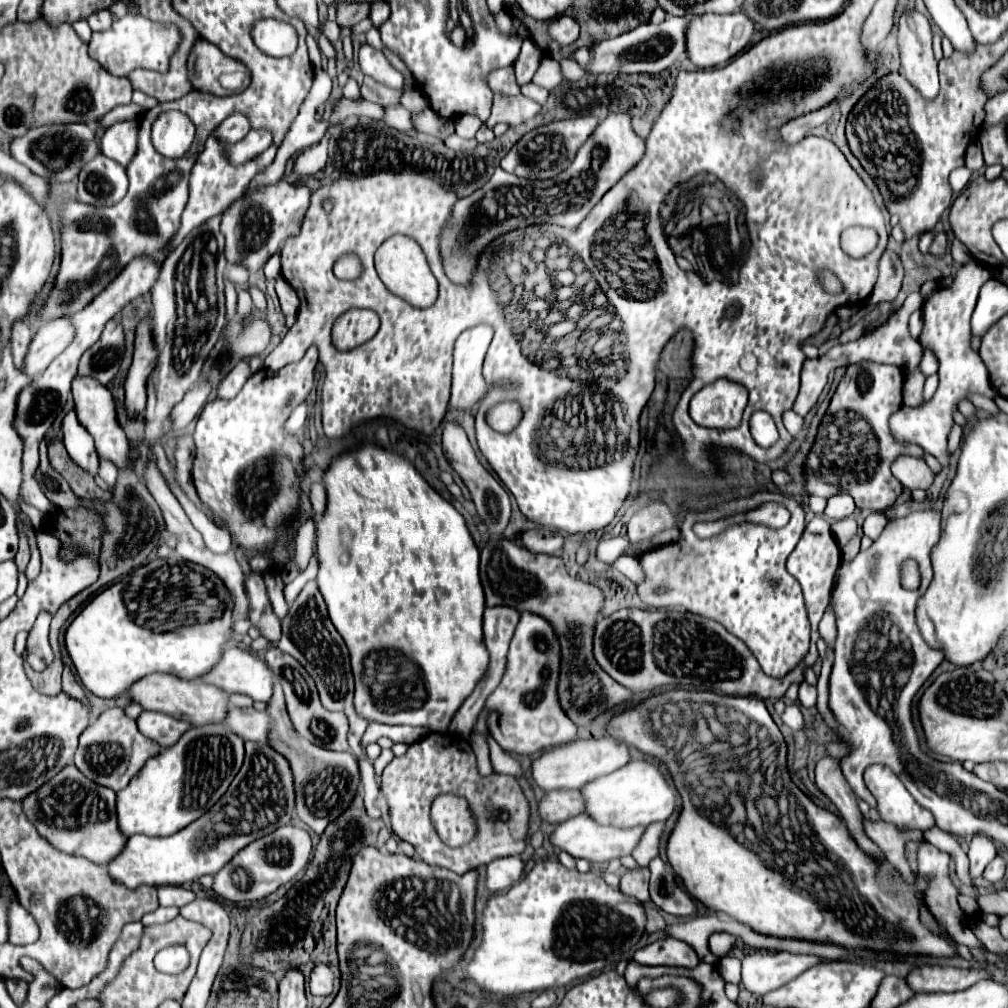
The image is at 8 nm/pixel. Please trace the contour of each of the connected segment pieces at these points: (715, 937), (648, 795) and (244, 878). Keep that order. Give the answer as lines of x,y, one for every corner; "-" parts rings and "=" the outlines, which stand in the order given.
712,933
710,935
710,951
716,957
728,955
736,947
736,937
730,933
=
634,759
630,765
606,775
598,777
598,781
590,781
586,789
582,789
586,797
586,811
600,825
618,825
618,827
634,827
634,825
650,825
656,821
666,821
678,805
678,791
674,783
668,783
658,765
=
286,825
282,829
276,829
274,833
242,849
242,853
238,853
238,857
234,857
230,865
218,871
214,875
214,891
224,899
236,903
258,901
276,891
280,885
288,883
298,871
302,871
310,861
310,851
312,851
312,837
306,829
298,825

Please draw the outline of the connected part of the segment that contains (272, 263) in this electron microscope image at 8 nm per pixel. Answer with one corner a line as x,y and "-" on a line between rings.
280,251
268,259
268,263
264,265
264,275
266,279
276,279
280,275

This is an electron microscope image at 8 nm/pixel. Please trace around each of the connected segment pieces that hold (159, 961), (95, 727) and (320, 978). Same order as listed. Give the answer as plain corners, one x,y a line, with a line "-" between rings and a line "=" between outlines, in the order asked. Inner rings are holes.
170,945
166,949
162,949
156,955
156,969
160,969
162,973
170,973
170,975
178,975
182,973
190,963
190,955
182,945
=
114,707
114,709
106,709
106,711
104,711
92,725
88,725
86,731
80,735
80,745
78,745
78,749
76,749
76,767
78,767
90,781
94,781
94,783
98,783
98,785
102,785
102,787
108,787
108,789
112,789
112,791
122,791
122,789
130,783
130,779
142,769
144,761
146,761
148,757
154,757
158,751
160,751
158,743
146,739
146,737
138,731
136,721
130,719
130,717
124,713
124,709
=
320,963
312,969
312,975
310,975
312,995
330,995
332,993
332,983
334,983
334,975
332,975
328,965

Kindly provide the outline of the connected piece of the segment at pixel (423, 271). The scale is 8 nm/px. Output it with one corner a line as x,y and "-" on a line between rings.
394,235
390,237
390,241
378,247
374,255
376,271
380,281
384,281
384,285
394,295
406,299
410,305
426,309
430,305
434,305
436,297
438,297
438,283
430,271
426,257
418,243
406,235

